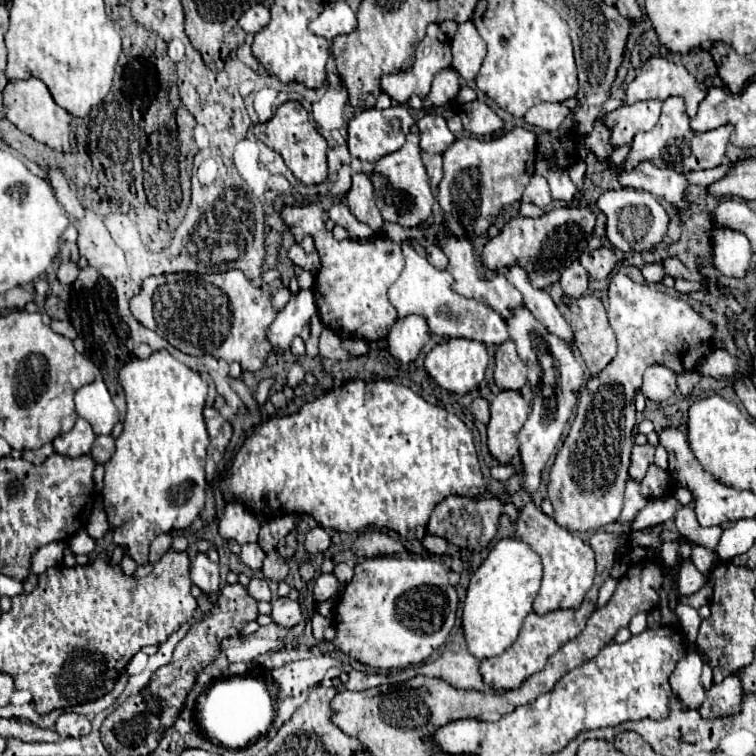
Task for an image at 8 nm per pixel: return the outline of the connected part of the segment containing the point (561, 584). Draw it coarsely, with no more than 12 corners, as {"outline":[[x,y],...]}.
{"outline":[[527,503],[515,537],[543,563],[533,611],[579,609],[593,549]]}

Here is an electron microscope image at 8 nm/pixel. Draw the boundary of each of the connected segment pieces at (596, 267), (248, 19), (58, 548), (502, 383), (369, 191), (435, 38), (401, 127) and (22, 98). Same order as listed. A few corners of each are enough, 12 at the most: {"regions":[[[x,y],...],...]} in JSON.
{"regions":[[[605,247],[585,251],[579,261],[593,279],[605,279],[617,265]],[[253,5],[239,25],[255,35],[269,23],[269,9]],[[67,543],[45,545],[33,555],[31,571],[39,575],[61,563]],[[513,341],[495,353],[495,385],[521,389],[527,367],[519,359]],[[353,175],[347,207],[377,231],[383,217],[375,207],[373,183]],[[429,25],[409,71],[381,87],[399,103],[425,99],[433,77],[451,67],[451,43]],[[405,105],[357,111],[349,153],[375,163],[401,149],[415,121]],[[29,77],[3,89],[5,117],[23,133],[69,149],[71,115]]]}

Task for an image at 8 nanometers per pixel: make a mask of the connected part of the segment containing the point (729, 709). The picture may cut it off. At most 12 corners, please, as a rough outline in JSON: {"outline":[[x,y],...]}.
{"outline":[[729,675],[707,691],[703,719],[741,711],[741,681]]}

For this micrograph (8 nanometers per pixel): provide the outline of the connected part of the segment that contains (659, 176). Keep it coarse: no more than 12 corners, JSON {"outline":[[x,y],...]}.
{"outline":[[641,163],[621,169],[623,187],[649,191],[671,209],[689,207],[689,181],[675,169]]}

